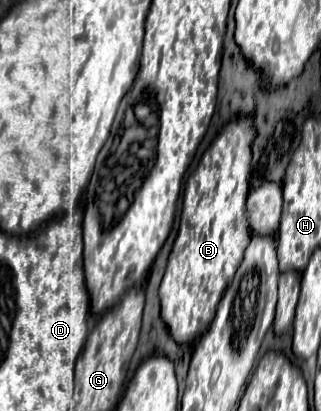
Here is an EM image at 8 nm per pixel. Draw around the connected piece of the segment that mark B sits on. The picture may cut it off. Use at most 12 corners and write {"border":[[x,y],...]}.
{"border":[[230,121],[184,189],[160,285],[176,343],[208,331],[252,237],[254,125]]}

